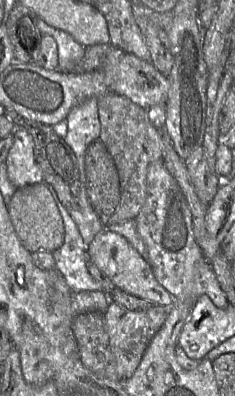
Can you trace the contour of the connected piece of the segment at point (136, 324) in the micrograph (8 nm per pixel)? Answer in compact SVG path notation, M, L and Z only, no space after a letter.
M111 301L104 312L104 320L111 350L117 361L117 373L130 378L140 364L142 356L158 330L164 324L170 306L154 305L146 310L129 310Z

